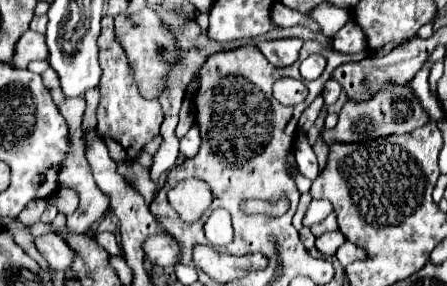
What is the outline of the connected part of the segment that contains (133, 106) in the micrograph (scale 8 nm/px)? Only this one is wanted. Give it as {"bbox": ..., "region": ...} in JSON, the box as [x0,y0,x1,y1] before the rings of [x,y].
{"bbox":[95,25,163,163],"region":[[[103,25],[99,35],[99,65],[103,69],[103,81],[99,85],[101,99],[97,109],[97,127],[95,133],[105,141],[109,155],[115,163],[133,161],[141,149],[159,135],[159,127],[163,121],[163,111],[159,101],[147,101],[139,95],[139,89],[133,79],[133,69],[127,61],[127,55],[119,41],[115,39],[115,25]]]}

